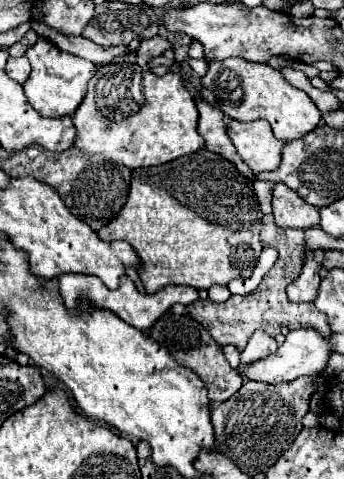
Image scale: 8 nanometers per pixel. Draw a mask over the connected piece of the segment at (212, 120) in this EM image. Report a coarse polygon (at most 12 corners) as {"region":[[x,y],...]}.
{"region":[[197,100],[205,148],[231,160],[249,180],[249,166],[227,136],[223,112]]}

